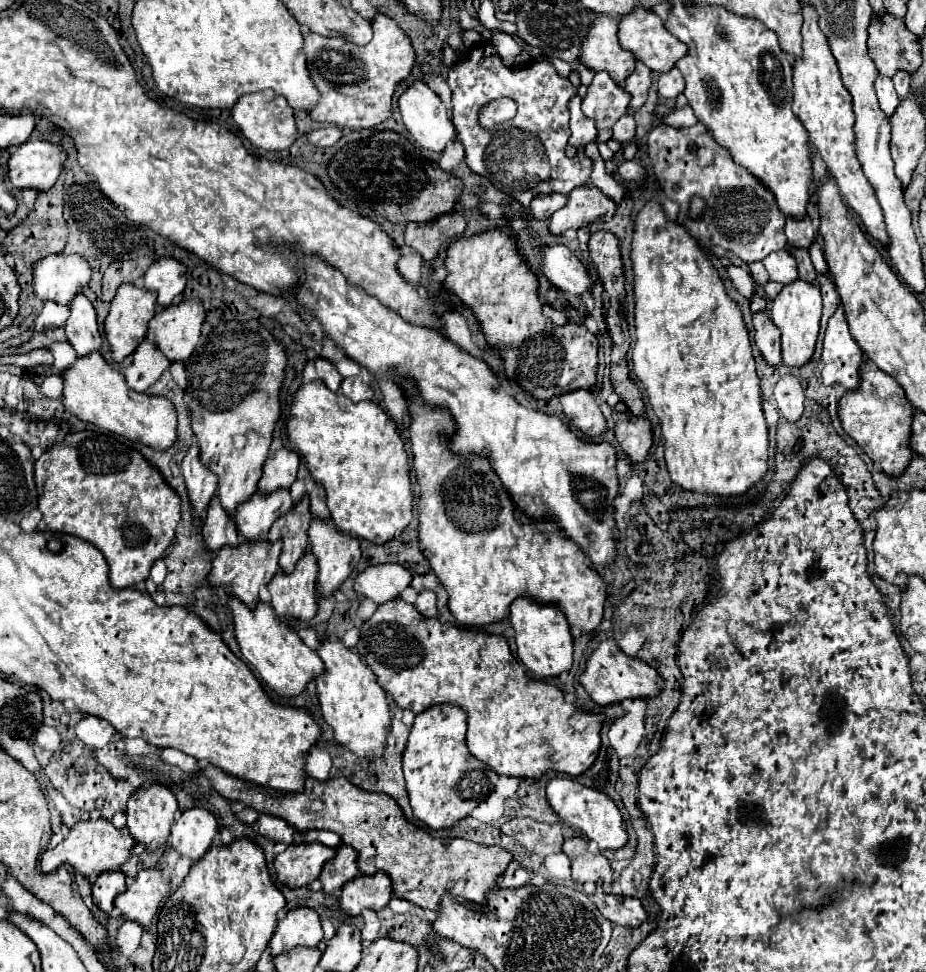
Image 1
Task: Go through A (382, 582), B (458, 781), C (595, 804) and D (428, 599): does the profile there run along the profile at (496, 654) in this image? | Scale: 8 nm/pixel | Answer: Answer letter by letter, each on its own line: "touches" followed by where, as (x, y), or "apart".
A: touches (387, 601)
B: touches (465, 735)
C: touches (566, 775)
D: touches (422, 614)

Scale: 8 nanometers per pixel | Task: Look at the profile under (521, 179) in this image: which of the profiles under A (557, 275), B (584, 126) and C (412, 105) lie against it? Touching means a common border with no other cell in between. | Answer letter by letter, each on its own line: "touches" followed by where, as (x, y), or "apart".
A: apart
B: touches (569, 118)
C: touches (453, 123)

